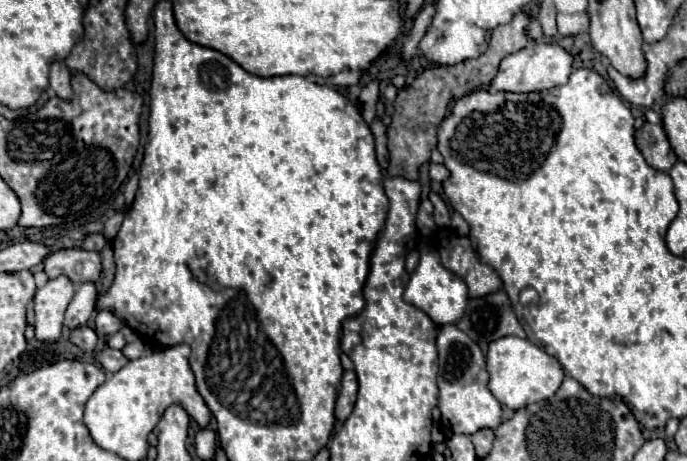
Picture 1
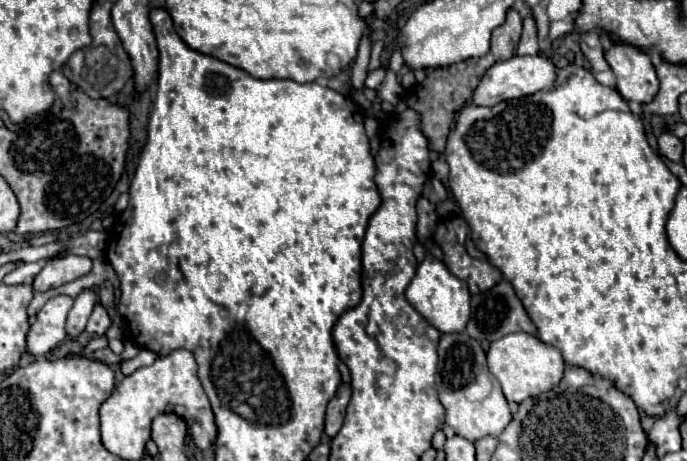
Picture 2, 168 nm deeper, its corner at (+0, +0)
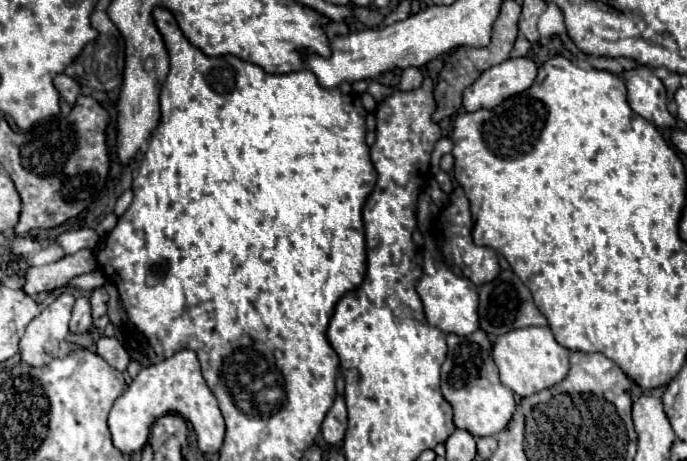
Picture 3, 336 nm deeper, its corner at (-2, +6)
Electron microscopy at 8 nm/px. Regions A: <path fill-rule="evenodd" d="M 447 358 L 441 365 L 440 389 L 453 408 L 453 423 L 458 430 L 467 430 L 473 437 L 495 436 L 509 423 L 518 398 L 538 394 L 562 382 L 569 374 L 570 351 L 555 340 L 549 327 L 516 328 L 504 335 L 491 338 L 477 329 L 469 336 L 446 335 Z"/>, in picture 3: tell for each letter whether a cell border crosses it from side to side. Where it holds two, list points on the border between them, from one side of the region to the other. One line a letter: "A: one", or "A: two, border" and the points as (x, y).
A: two, border (493, 340), (491, 343), (491, 355), (497, 368), (499, 379), (517, 398)

